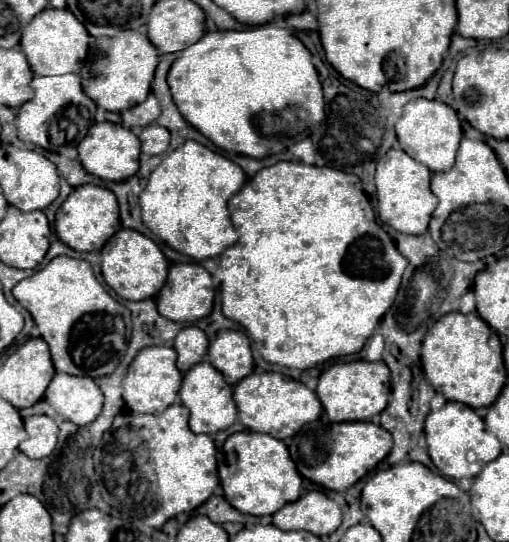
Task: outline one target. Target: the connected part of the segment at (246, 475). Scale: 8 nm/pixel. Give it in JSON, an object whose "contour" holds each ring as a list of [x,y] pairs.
{"contour":[[[236,432],[226,438],[218,460],[218,478],[228,504],[252,516],[274,514],[286,502],[294,502],[302,490],[302,476],[288,458],[286,444],[258,432]]]}

